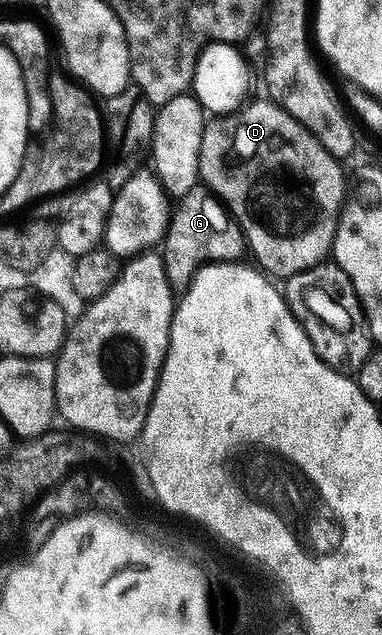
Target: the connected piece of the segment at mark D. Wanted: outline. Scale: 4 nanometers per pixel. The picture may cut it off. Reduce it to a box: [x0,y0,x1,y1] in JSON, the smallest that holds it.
[198,100,348,280]

